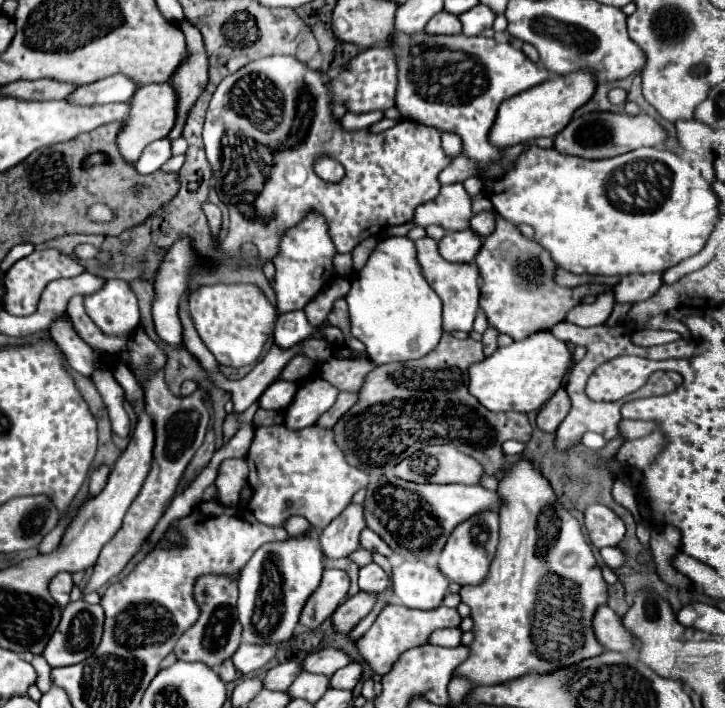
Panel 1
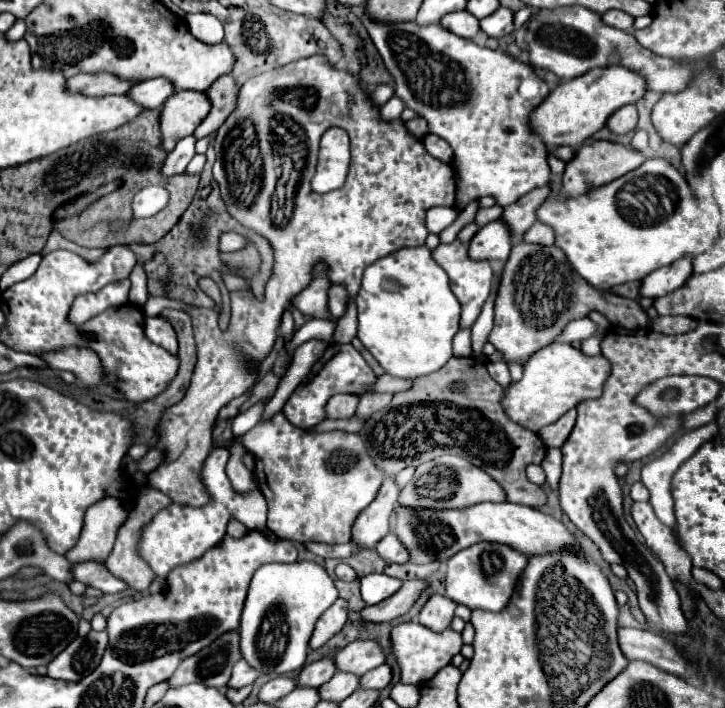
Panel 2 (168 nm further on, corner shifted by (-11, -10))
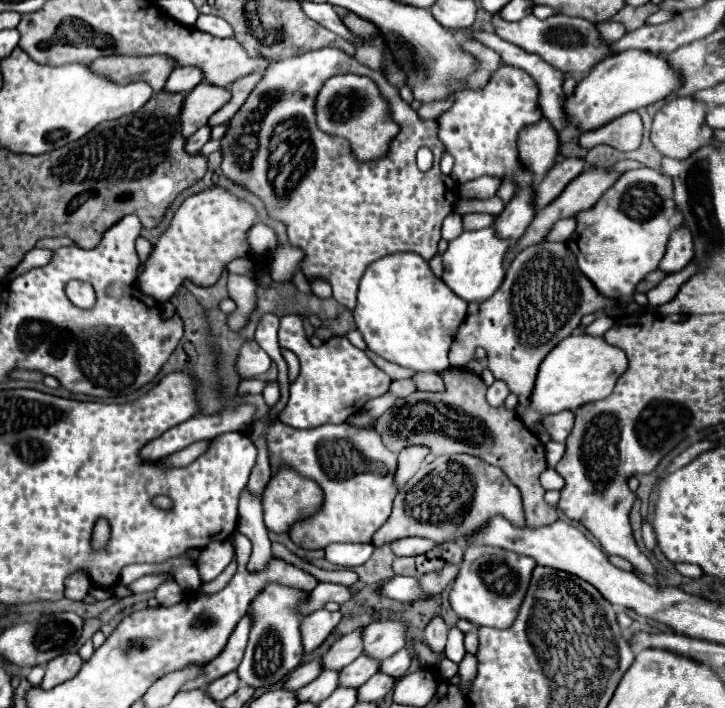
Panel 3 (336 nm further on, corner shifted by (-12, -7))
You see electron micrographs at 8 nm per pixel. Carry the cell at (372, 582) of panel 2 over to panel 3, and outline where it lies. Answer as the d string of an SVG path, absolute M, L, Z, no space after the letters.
M392 577L386 579L382 583L382 587L378 589L378 593L386 599L396 599L396 601L416 601L416 599L424 599L428 595L424 595L424 591L420 591L418 579L414 577Z

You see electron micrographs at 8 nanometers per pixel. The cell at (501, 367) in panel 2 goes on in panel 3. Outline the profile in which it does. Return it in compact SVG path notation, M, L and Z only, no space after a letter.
M496 379L490 387L488 387L488 393L486 393L486 399L488 399L488 403L490 405L502 405L504 403L504 399L508 397L508 393L510 393L510 389L508 389L508 385L504 383L504 381L500 381L500 379Z

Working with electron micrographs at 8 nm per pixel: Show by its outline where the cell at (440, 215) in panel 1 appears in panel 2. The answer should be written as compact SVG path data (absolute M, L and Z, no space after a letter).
M351 8L367 28L375 48L379 50L389 74L395 80L395 94L407 108L427 118L429 132L447 140L455 152L457 174L457 208L463 210L471 200L493 196L497 204L506 207L523 194L549 184L551 170L547 164L547 148L535 136L529 114L547 98L549 86L535 70L501 50L477 46L471 40L459 38L439 24L419 26L415 22L377 22L367 16L365 8Z

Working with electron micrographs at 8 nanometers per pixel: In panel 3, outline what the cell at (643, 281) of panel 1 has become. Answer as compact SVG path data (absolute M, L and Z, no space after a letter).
M684 227L684 231L676 231L676 235L672 235L672 243L668 243L668 251L666 251L664 259L660 261L658 269L664 271L666 275L678 273L692 261L692 257L694 257L692 235Z

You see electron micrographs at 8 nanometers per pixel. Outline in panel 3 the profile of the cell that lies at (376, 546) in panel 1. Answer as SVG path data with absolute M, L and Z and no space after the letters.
M404 537L390 543L390 549L396 557L410 557L410 555L422 555L428 549L432 549L436 543L420 537Z

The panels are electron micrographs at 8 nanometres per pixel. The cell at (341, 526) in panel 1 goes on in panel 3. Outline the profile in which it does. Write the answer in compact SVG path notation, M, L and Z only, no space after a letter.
M406 447L398 453L398 467L394 475L396 487L402 487L420 469L420 463L426 455L428 451L424 451L424 447Z

